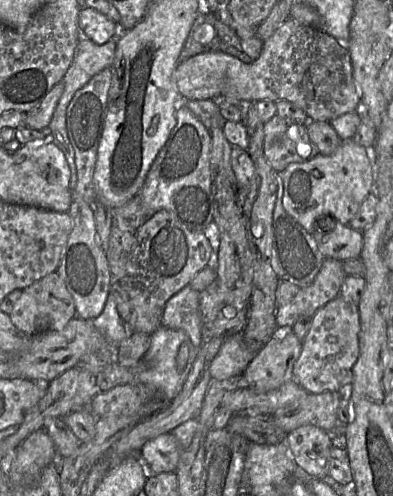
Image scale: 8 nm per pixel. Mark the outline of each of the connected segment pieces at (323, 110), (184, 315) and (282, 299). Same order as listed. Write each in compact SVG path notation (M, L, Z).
M292 18L287 19L264 41L261 55L251 63L246 64L224 52L203 52L177 65L174 82L184 100L213 100L217 103L238 104L242 109L242 122L245 125L248 106L262 100L287 100L303 109L311 120L325 122L356 111L360 104L348 49L341 47L335 38L322 30Z
M189 285L174 294L166 303L161 325L183 330L188 343L201 345L201 318L199 315L200 291Z
M324 258L322 266L314 281L306 287L299 287L288 281L280 281L275 294L275 319L279 328L291 328L303 316L314 314L328 302L339 296L340 288L347 274L343 261Z

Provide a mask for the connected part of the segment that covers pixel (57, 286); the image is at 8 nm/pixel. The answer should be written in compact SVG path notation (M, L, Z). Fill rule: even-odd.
M55 271L23 289L9 316L21 333L31 336L45 331L62 330L76 316L76 310L72 296Z

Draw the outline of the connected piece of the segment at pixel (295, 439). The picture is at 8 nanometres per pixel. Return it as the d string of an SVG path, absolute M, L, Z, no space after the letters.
M304 425L287 433L286 442L296 463L309 475L323 480L329 476L331 435L325 430Z

